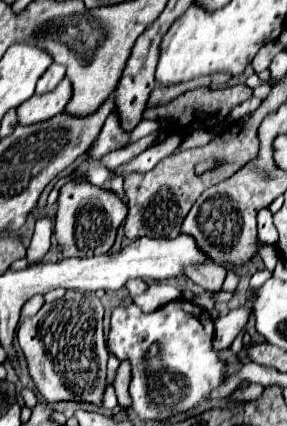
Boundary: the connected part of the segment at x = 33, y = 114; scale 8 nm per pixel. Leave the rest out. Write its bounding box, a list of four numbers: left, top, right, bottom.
[18,79,72,125]

